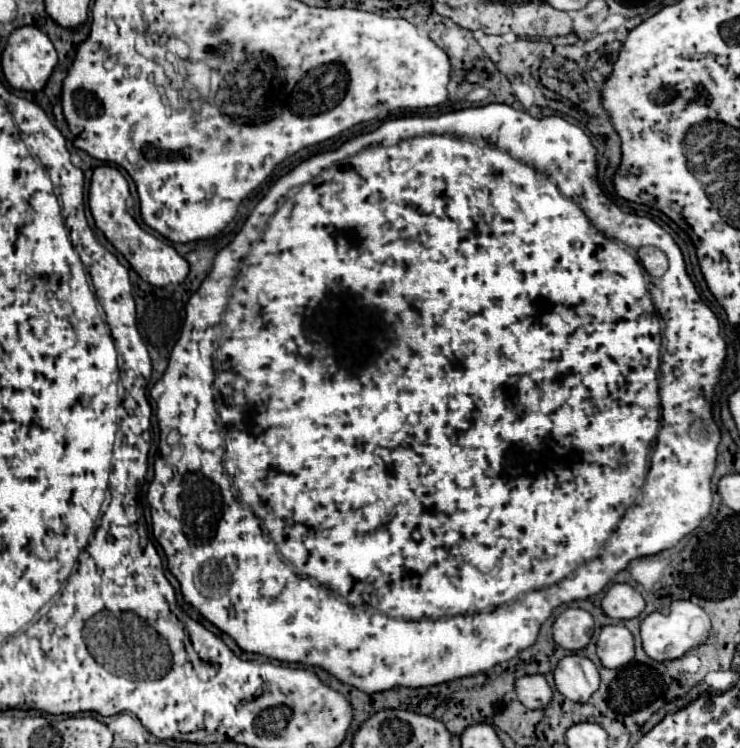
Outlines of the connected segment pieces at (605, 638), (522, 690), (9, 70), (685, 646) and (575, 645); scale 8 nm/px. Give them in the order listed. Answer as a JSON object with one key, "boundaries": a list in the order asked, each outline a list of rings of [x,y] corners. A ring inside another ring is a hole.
{"boundaries":[[[[604,626],[596,646],[606,668],[622,668],[634,658],[634,636],[626,626]]],[[[536,674],[536,676],[524,676],[516,680],[516,696],[526,708],[540,710],[552,702],[554,690],[542,674]]],[[[24,26],[12,32],[12,36],[8,38],[8,46],[2,54],[2,70],[4,70],[8,84],[24,92],[40,92],[50,80],[56,64],[58,64],[58,54],[52,42],[48,40],[48,36],[44,36],[44,32],[32,26]]],[[[674,600],[666,614],[652,612],[650,616],[644,618],[644,622],[640,626],[642,646],[644,646],[646,654],[658,662],[682,658],[686,652],[700,646],[708,638],[708,632],[710,632],[710,616],[698,604],[694,604],[690,600]]],[[[582,608],[564,610],[554,622],[554,640],[566,650],[582,650],[594,634],[594,618]]]]}

